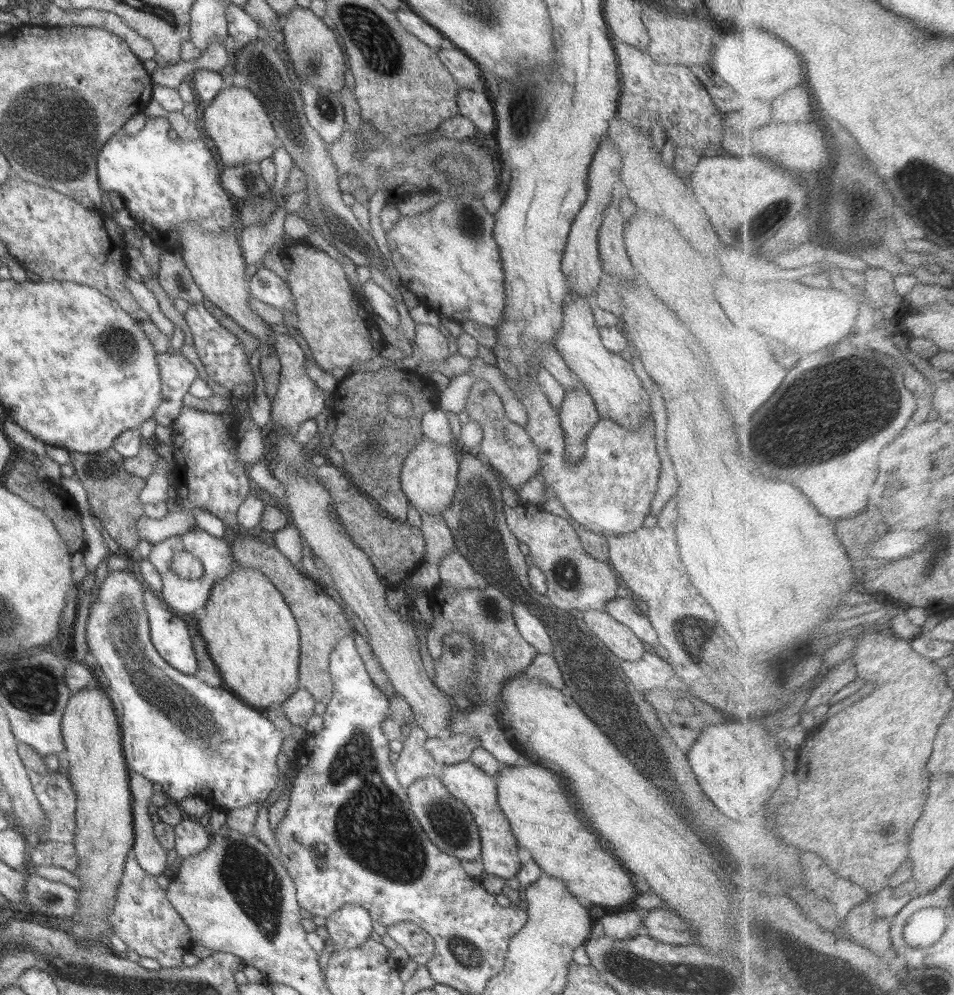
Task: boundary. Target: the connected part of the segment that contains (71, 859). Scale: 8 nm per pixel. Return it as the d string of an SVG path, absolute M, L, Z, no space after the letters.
M43 842L32 851L34 867L55 866L62 867L75 874L79 859L72 843Z

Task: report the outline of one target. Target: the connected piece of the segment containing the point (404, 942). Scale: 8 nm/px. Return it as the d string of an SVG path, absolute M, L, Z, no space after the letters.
M404 921L387 928L387 933L398 943L419 966L424 966L434 956L435 942L428 932L418 925Z

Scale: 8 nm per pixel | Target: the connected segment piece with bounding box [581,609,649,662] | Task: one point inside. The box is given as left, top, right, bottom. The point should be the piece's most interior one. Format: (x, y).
(619, 639)

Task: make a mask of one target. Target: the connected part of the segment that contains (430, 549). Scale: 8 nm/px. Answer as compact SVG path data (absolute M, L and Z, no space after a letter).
M424 512L421 514L421 519L420 529L426 540L425 556L428 562L440 564L440 559L446 553L458 550L452 530L440 513Z

